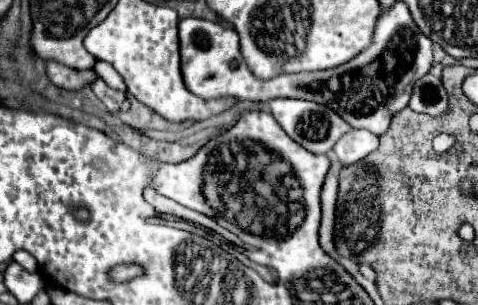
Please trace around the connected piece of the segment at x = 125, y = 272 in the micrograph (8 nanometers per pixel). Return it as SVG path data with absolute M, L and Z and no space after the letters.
M123 264L123 266L113 268L111 276L113 276L113 280L117 280L117 282L125 282L125 280L131 280L133 276L139 276L141 272L143 272L143 270L137 268L137 266L133 266L133 264Z

